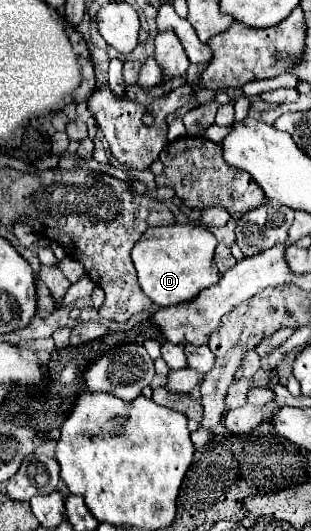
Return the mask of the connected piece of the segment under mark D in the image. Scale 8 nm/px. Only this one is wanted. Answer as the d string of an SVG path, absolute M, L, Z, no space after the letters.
M170 225L150 227L132 249L132 261L138 271L142 291L160 307L190 303L198 293L216 285L220 275L214 261L216 237L202 225Z

